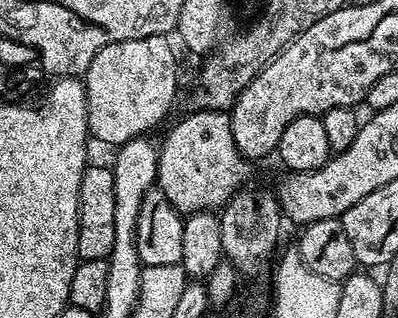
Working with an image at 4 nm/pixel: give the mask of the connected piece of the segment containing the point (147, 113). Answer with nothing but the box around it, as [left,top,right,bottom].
[82,36,176,147]

